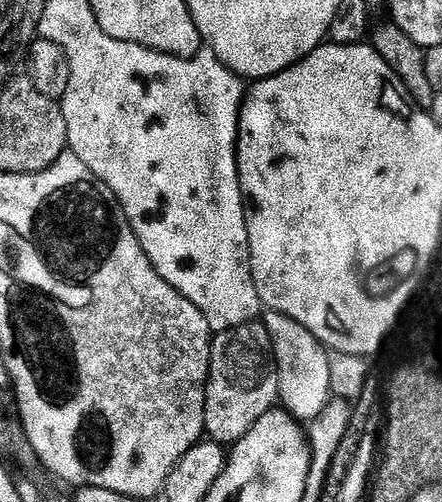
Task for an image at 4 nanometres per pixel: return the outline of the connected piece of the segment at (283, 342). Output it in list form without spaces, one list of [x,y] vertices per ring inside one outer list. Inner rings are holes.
[[[274,314],[271,317],[271,320],[268,320],[268,327],[270,337],[273,340],[273,353],[276,355],[277,363],[281,369],[279,378],[281,407],[285,408],[299,422],[313,422],[321,416],[322,412],[327,408],[327,404],[332,400],[330,383],[334,380],[334,372],[330,369],[331,353],[326,345],[321,344],[304,325],[296,322],[292,317],[281,314]]]

